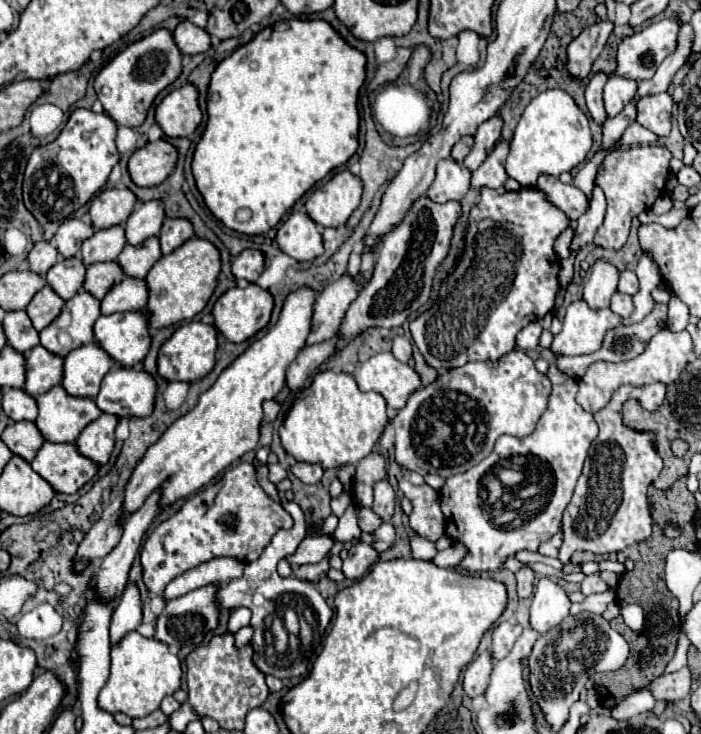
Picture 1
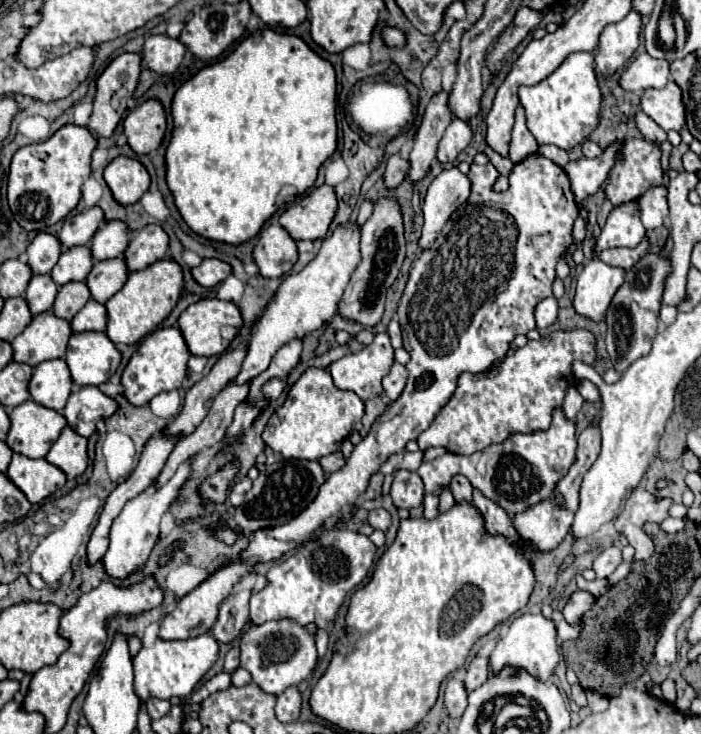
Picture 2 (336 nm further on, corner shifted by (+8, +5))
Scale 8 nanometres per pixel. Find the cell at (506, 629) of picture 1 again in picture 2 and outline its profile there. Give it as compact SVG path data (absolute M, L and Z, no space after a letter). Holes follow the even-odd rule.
M473 656L469 666L467 666L467 678L465 678L465 688L471 692L477 686L481 686L481 682L485 682L485 678L489 676L489 658L483 656Z

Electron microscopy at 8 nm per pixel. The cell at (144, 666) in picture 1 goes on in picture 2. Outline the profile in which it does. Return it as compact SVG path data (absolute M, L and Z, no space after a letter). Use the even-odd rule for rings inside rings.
M201 634L197 638L189 640L157 640L151 648L143 646L137 656L133 658L135 668L135 694L141 702L147 702L149 698L185 698L193 692L197 682L203 678L203 674L213 666L217 660L219 646L215 638L209 634Z

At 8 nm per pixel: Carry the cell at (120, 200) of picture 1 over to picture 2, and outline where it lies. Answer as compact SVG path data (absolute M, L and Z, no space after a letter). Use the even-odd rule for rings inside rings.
M99 206L87 208L87 210L67 218L63 228L61 228L61 234L59 234L59 240L61 240L63 248L89 244L89 240L99 230L101 222L103 222L103 210Z

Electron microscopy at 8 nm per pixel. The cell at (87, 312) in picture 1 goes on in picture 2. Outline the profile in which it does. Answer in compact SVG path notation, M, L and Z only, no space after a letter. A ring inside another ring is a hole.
M53 312L37 314L31 324L11 342L13 360L37 366L45 360L63 358L71 334L73 330L69 320L59 318Z

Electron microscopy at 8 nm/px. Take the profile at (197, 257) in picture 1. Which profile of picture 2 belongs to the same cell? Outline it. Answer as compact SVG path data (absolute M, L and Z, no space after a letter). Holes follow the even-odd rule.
M163 258L161 262L155 262L145 270L131 272L125 286L105 304L109 318L105 334L115 344L137 344L171 314L171 310L177 306L181 298L183 284L183 268L171 258Z

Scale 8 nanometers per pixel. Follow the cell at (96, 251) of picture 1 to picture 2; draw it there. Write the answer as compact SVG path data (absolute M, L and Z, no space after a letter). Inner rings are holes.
M73 246L63 250L59 262L53 266L53 280L63 286L71 280L85 280L89 270L93 268L93 256L89 246Z

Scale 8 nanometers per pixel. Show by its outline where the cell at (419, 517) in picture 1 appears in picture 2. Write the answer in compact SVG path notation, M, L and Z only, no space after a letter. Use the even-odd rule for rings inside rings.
M397 470L391 484L391 498L397 508L419 508L423 504L423 482L417 472Z

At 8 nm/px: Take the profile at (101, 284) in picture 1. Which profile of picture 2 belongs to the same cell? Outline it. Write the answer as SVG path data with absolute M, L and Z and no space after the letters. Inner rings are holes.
M69 282L65 286L59 288L57 300L53 304L53 314L57 314L59 318L71 320L91 298L89 294L89 286L85 282Z

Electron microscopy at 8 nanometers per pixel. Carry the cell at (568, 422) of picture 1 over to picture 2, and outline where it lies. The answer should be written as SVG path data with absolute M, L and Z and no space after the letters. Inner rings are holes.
M563 408L553 410L553 422L547 430L537 430L529 434L515 432L505 442L487 446L471 456L443 454L431 462L423 462L417 474L425 482L425 492L439 496L443 488L451 486L453 476L465 476L475 490L483 496L499 504L509 516L521 514L527 508L551 498L557 482L567 474L569 466L575 460L577 436L575 436L575 420L569 420Z

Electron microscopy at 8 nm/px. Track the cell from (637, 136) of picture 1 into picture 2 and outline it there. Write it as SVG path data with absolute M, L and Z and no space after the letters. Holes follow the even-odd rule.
M641 110L635 114L635 124L637 124L637 128L639 128L639 132L643 134L645 140L651 140L651 142L661 144L661 142L667 138L665 130L661 130L661 128L659 128L645 112L641 112Z

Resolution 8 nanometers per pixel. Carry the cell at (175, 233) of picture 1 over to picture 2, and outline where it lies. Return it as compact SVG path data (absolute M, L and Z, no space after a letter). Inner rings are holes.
M147 224L137 234L131 236L129 248L125 250L125 260L129 272L143 270L153 262L165 258L169 252L169 236L159 224Z

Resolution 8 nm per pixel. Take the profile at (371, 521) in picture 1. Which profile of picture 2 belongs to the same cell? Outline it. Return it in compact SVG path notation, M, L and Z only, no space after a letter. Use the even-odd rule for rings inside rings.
M385 508L371 510L371 512L369 512L369 524L371 524L373 528L385 532L385 530L391 526L391 516L389 516L389 512L387 512Z

